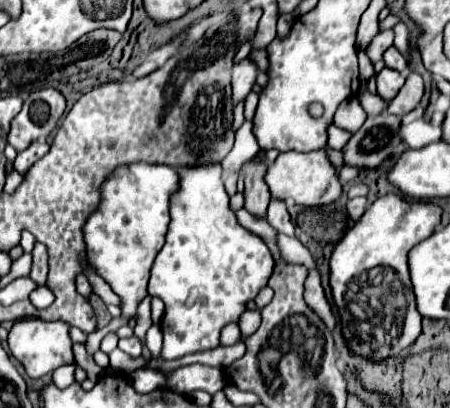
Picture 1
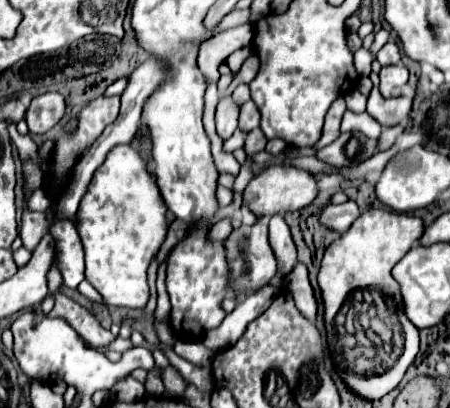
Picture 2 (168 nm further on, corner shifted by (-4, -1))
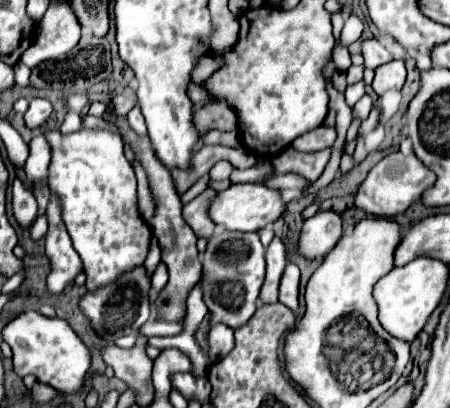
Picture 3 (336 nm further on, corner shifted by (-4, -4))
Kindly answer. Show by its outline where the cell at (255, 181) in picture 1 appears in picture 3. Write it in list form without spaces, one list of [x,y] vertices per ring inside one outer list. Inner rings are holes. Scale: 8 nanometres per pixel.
[[[226,232],[224,238],[218,238],[218,242],[216,242],[216,234],[208,240],[206,252],[202,256],[200,288],[202,288],[202,300],[204,300],[204,304],[208,306],[208,312],[210,312],[210,328],[214,324],[226,324],[232,330],[236,330],[236,328],[240,328],[240,324],[246,324],[246,320],[250,320],[250,316],[258,308],[258,294],[260,294],[262,284],[264,284],[264,272],[266,272],[264,246],[258,238],[258,234]]]

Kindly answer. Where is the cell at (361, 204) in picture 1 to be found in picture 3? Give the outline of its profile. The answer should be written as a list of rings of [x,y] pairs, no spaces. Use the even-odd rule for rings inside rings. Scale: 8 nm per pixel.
[[[318,212],[304,220],[298,252],[304,258],[324,258],[342,236],[342,220],[336,212]]]

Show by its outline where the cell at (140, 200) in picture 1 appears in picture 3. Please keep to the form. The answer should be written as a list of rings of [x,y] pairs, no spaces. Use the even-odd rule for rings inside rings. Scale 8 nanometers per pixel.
[[[80,128],[72,134],[44,130],[42,136],[52,154],[50,192],[60,200],[62,222],[84,264],[86,288],[98,290],[122,272],[144,264],[152,238],[150,226],[138,214],[136,176],[124,156],[124,142],[116,132],[104,128]]]

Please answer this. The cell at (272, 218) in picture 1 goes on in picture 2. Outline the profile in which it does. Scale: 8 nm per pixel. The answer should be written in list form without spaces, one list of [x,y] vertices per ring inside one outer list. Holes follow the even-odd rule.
[[[274,215],[270,217],[268,229],[270,229],[270,245],[278,259],[278,271],[288,275],[296,265],[296,245],[294,245],[290,227],[286,225],[282,215]]]

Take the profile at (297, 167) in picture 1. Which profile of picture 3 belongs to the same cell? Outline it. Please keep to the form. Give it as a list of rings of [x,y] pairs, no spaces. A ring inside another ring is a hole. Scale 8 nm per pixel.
[[[230,184],[226,190],[218,192],[210,200],[208,216],[216,226],[222,226],[232,232],[258,232],[270,222],[276,222],[284,212],[284,202],[278,190],[270,190],[262,184]]]

